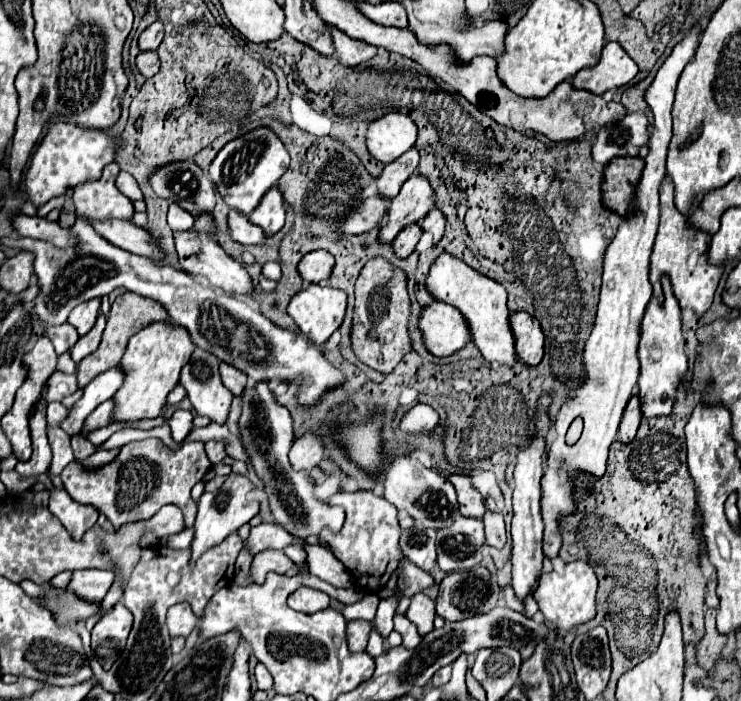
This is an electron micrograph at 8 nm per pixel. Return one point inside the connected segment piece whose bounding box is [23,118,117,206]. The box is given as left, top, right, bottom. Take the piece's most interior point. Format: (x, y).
(69, 155)

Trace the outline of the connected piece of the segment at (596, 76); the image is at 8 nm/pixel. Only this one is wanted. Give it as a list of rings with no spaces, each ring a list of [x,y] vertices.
[[[607,42],[601,54],[601,60],[587,68],[579,70],[573,78],[575,88],[597,88],[597,94],[603,94],[611,88],[625,86],[637,74],[637,64],[629,54],[619,46],[619,42]]]

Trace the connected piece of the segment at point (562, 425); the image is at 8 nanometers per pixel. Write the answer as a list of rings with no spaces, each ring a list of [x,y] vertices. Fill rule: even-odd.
[[[697,24],[693,28],[693,32],[673,48],[671,56],[663,62],[663,66],[659,68],[653,84],[649,86],[645,100],[651,106],[653,114],[655,114],[655,128],[657,132],[651,134],[649,140],[649,156],[645,158],[645,170],[643,176],[637,184],[635,190],[635,204],[633,204],[633,216],[627,218],[625,224],[619,226],[615,238],[611,240],[611,244],[605,250],[605,258],[603,258],[603,284],[601,284],[601,300],[599,300],[599,310],[597,310],[597,320],[593,326],[593,332],[585,344],[585,352],[583,352],[583,364],[585,364],[585,374],[583,374],[583,384],[579,386],[577,394],[569,400],[563,402],[559,414],[557,414],[557,422],[555,422],[555,430],[557,430],[557,438],[551,444],[551,452],[549,452],[549,460],[547,460],[547,472],[541,480],[541,514],[543,514],[544,532],[543,532],[543,552],[549,558],[555,558],[559,554],[561,548],[561,534],[559,534],[559,518],[565,514],[575,512],[575,504],[571,500],[573,494],[573,482],[571,478],[575,476],[577,470],[585,470],[589,474],[593,474],[595,478],[605,474],[605,464],[607,464],[607,452],[611,442],[617,436],[619,430],[619,422],[623,418],[623,410],[629,402],[629,398],[633,396],[633,386],[637,382],[639,376],[639,358],[637,358],[637,348],[639,348],[639,322],[643,320],[643,310],[647,308],[647,302],[651,300],[651,282],[649,282],[649,258],[651,258],[651,246],[655,242],[655,234],[657,234],[657,224],[659,224],[659,186],[665,178],[665,162],[667,162],[667,150],[669,150],[669,142],[671,142],[671,134],[673,134],[673,118],[671,118],[671,106],[675,100],[675,86],[679,80],[679,74],[683,72],[683,68],[687,66],[689,58],[693,56],[695,46],[699,44],[699,36],[701,36],[701,26]],[[581,416],[583,418],[583,434],[577,440],[577,444],[569,446],[565,442],[565,432],[569,428],[569,424]]]

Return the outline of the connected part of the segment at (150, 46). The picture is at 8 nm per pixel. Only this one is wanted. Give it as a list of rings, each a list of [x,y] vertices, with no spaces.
[[[153,22],[151,26],[147,26],[141,36],[139,36],[139,50],[157,50],[157,46],[163,40],[163,24],[161,22]]]

